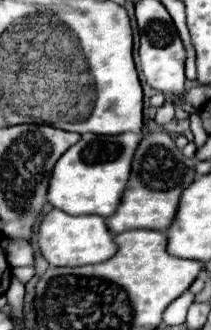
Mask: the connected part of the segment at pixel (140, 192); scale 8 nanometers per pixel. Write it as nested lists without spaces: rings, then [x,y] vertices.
[[[150,132],[146,134],[132,158],[132,172],[122,194],[120,206],[112,216],[106,218],[106,226],[112,234],[120,234],[134,228],[148,228],[166,232],[172,224],[172,218],[178,208],[178,200],[182,190],[194,180],[194,162],[184,158],[176,148],[174,140],[166,132]]]

